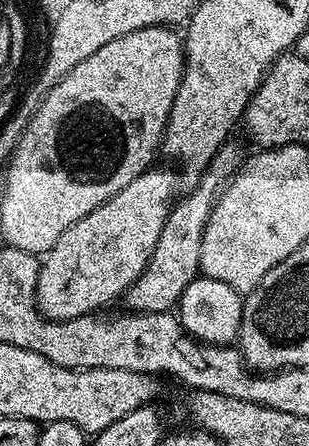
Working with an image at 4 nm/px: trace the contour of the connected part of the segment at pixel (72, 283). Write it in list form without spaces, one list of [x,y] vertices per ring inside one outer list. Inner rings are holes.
[[[150,167],[139,174],[123,191],[111,195],[107,203],[95,207],[91,215],[83,215],[79,223],[71,223],[59,239],[55,239],[55,247],[51,247],[40,258],[41,270],[37,280],[37,309],[49,321],[66,321],[76,317],[88,317],[96,314],[104,305],[120,298],[143,275],[147,263],[151,259],[151,251],[155,251],[155,243],[159,243],[159,234],[163,231],[163,223],[167,223],[167,215],[175,204],[173,192],[177,189],[177,181],[165,169]]]

